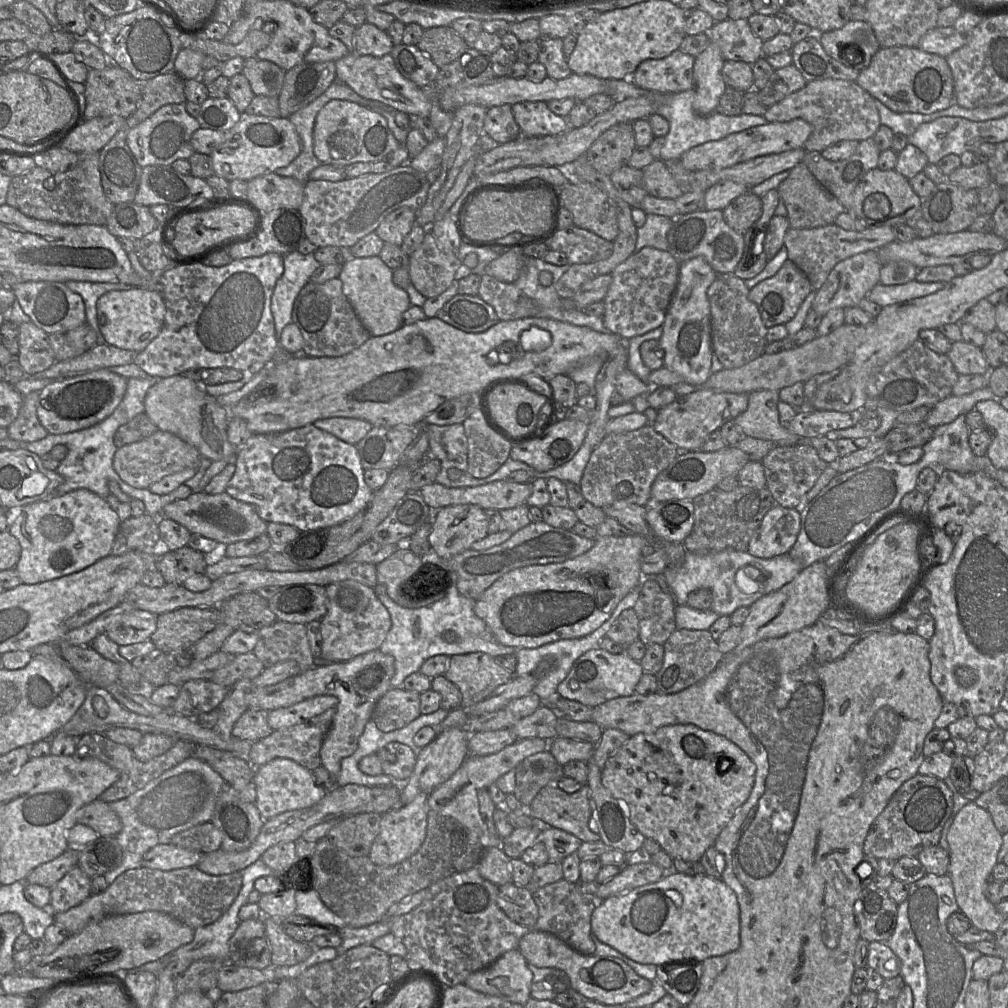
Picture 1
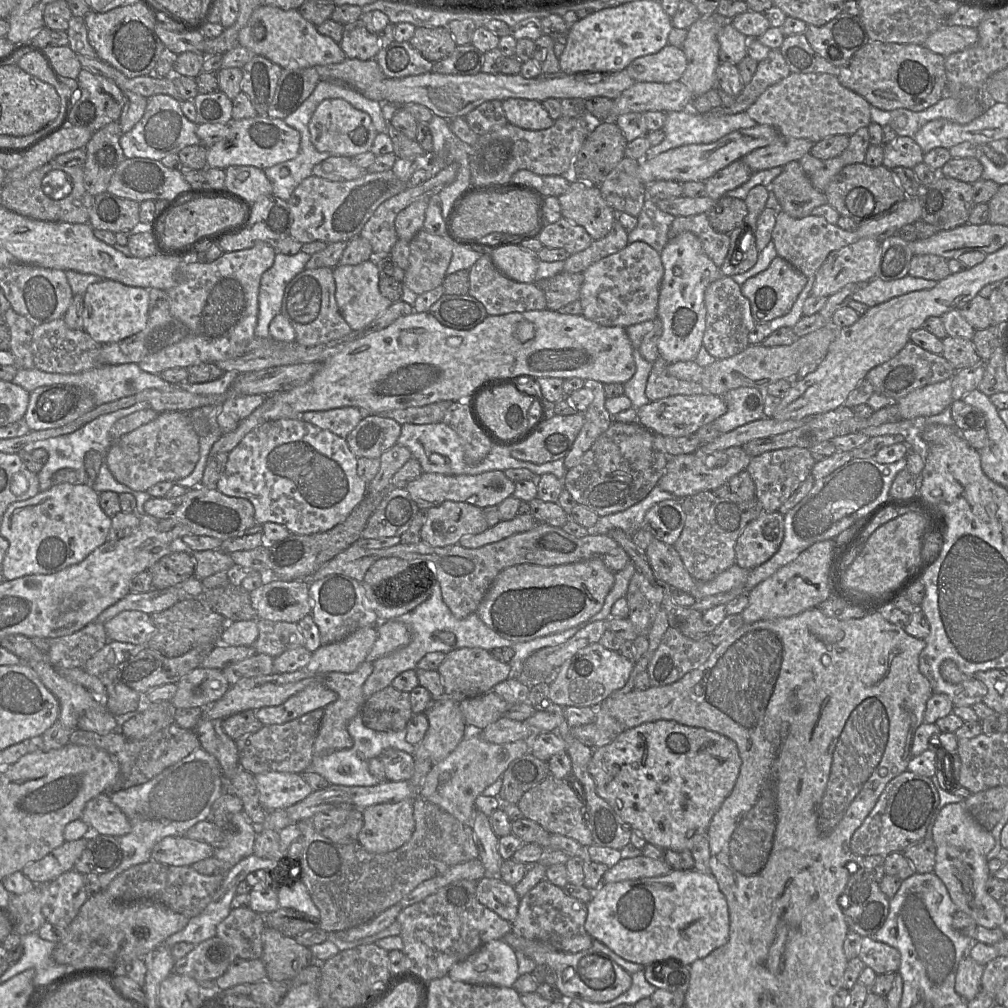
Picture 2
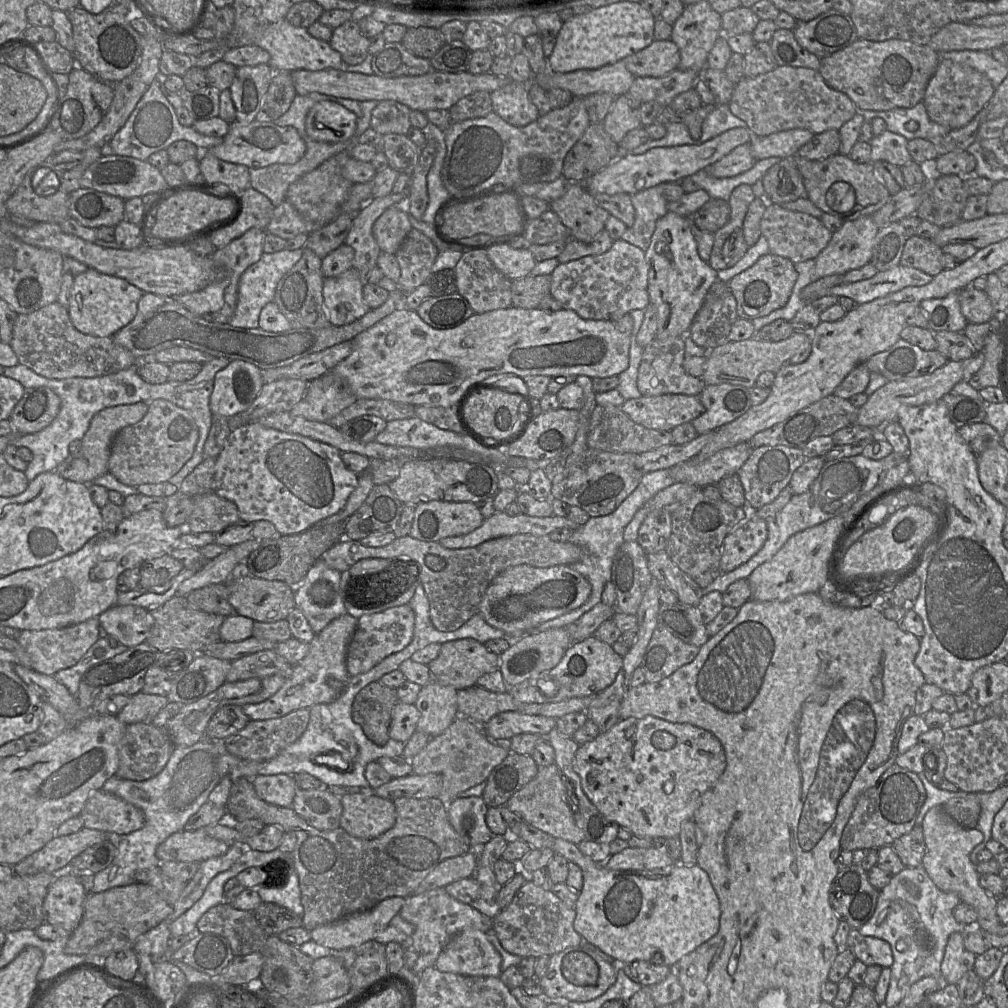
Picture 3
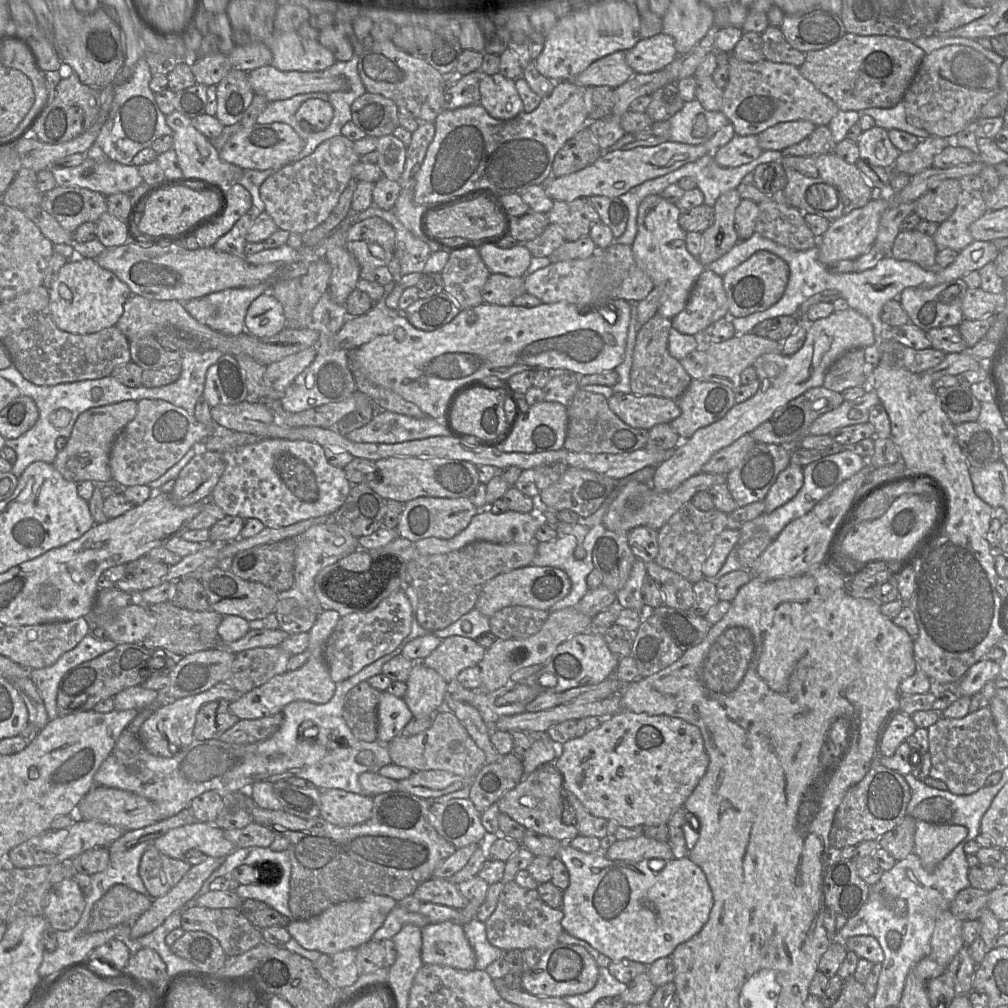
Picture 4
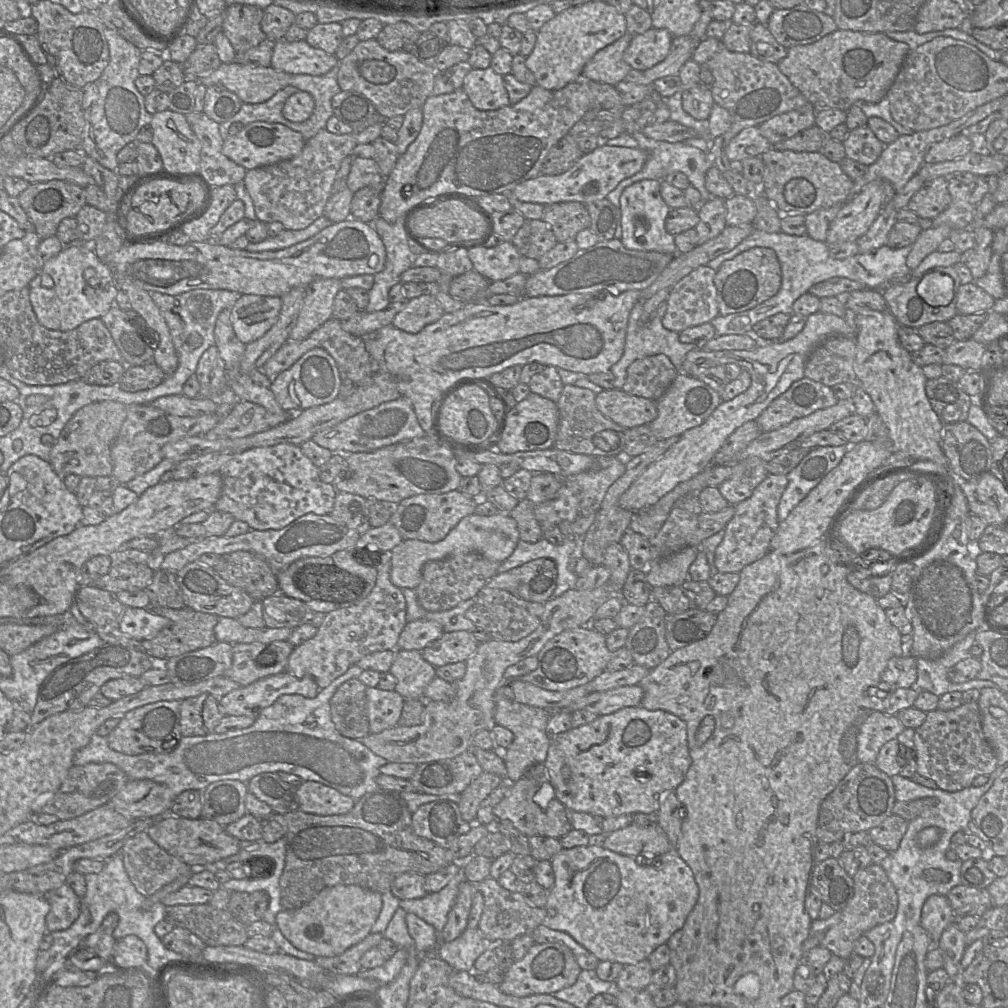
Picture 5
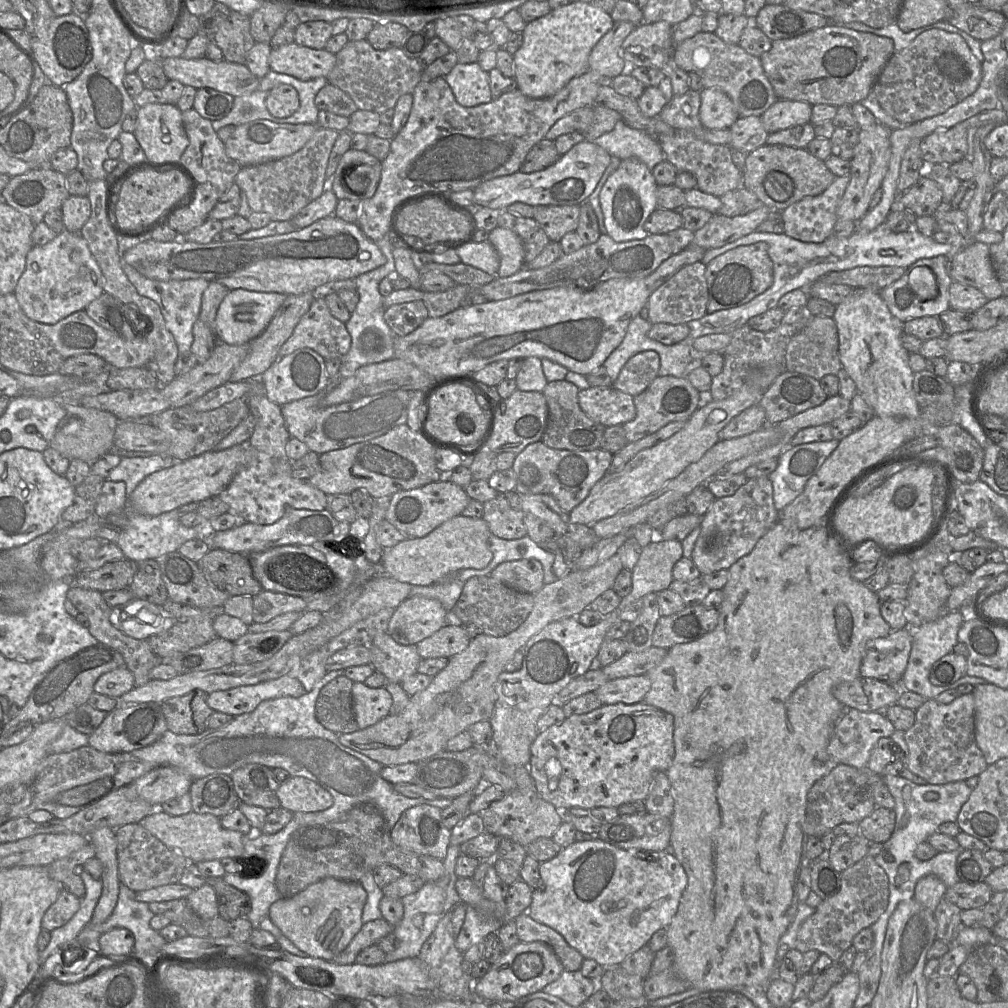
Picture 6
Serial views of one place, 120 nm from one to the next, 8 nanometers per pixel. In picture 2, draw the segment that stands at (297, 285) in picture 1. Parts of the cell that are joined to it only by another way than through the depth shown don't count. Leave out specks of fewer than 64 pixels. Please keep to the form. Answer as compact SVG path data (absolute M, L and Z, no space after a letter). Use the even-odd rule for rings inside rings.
M301 251L295 255L277 253L273 265L263 273L258 294L256 337L270 338L269 324L276 315L281 314L285 288L297 274L306 269L310 256Z

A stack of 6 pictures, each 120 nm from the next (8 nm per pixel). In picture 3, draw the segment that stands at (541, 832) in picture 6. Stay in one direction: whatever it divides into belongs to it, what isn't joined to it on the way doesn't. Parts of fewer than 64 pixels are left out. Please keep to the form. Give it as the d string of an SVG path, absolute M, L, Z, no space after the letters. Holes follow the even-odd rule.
M556 764L541 767L536 777L517 791L506 806L519 815L522 821L551 835L578 845L585 840L580 828L581 810L572 782Z

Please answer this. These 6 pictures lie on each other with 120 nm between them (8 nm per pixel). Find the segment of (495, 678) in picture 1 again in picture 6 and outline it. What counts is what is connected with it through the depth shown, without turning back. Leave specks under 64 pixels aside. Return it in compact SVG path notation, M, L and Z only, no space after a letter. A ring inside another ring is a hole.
M444 625L428 638L416 644L422 659L450 658L464 651L471 638L462 626Z

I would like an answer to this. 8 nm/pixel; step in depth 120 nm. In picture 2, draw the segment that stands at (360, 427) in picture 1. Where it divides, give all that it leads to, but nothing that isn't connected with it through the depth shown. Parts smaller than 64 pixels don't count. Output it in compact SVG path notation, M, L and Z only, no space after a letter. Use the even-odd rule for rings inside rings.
M346 406L326 411L304 412L299 419L345 439L366 416L364 411L358 408Z

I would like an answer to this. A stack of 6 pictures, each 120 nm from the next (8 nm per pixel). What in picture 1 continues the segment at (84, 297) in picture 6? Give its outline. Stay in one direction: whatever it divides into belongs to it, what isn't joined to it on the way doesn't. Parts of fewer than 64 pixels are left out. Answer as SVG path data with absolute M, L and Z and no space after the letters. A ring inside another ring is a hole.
M142 288L107 292L96 304L98 326L105 342L137 354L160 333L165 311L164 299L156 292Z

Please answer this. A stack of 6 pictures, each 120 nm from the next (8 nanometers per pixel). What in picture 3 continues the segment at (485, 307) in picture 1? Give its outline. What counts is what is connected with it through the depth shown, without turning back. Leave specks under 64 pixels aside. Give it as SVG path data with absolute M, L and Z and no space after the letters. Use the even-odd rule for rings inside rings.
M458 293L429 297L420 304L416 313L436 329L454 328L475 314L469 302Z

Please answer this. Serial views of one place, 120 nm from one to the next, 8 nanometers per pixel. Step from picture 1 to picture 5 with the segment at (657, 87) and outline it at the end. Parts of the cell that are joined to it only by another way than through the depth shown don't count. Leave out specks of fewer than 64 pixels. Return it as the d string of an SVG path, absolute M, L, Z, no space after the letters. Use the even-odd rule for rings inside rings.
M652 27L631 38L624 60L633 70L650 69L667 57L673 38L667 30Z

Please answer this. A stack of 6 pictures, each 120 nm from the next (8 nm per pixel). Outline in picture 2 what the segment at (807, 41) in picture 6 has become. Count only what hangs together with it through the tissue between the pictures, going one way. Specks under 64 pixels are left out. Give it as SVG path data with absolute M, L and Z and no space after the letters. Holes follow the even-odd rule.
M869 41L850 62L840 67L837 78L846 88L862 96L871 106L884 111L905 108L923 111L946 95L945 57L923 45Z

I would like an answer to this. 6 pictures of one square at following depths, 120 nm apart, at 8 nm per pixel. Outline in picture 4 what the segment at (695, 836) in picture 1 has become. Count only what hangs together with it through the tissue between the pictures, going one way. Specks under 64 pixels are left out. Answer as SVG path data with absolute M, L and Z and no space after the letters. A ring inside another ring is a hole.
M620 711L604 718L597 728L582 737L562 744L554 765L562 774L567 789L590 814L632 828L667 825L705 775L709 757L698 727L676 717Z

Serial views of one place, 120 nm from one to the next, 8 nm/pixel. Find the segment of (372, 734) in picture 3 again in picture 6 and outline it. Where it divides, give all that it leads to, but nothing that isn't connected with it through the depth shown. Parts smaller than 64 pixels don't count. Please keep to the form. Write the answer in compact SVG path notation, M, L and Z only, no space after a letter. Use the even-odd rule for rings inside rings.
M344 675L338 676L322 687L316 701L318 722L338 735L360 729L353 710L353 683Z

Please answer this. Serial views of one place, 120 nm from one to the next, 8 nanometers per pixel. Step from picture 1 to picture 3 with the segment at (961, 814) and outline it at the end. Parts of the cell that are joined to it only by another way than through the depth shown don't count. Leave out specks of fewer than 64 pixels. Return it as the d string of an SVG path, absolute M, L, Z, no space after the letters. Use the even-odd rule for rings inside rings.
M942 805L934 806L925 814L922 828L926 845L922 866L934 884L942 891L956 893L962 902L972 906L978 916L976 927L982 931L1001 925L996 913L998 898L987 893L980 885L980 874L970 857L973 849L983 842L983 833L977 828L961 826L946 813Z

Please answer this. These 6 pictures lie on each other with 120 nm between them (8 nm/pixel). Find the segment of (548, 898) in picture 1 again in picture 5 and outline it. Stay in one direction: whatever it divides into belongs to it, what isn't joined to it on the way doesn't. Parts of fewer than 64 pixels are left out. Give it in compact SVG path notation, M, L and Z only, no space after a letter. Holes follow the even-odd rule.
M491 877L473 884L484 899L483 913L478 928L492 943L511 942L518 936L530 935L534 929L543 925L542 922L547 916L546 909L532 905L522 893L506 890L497 879Z

